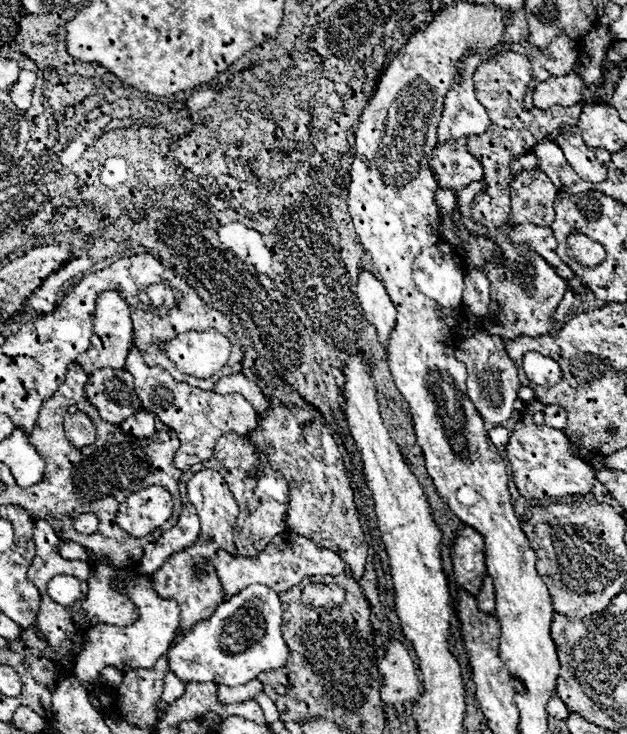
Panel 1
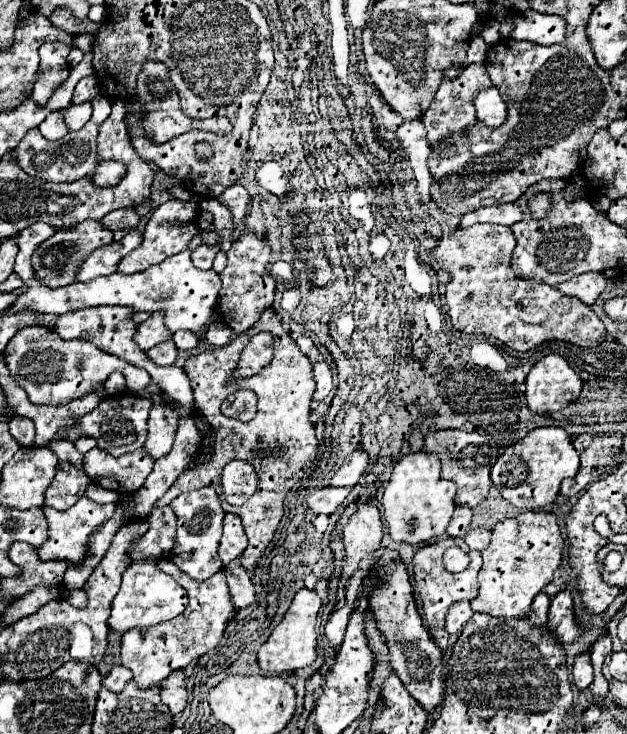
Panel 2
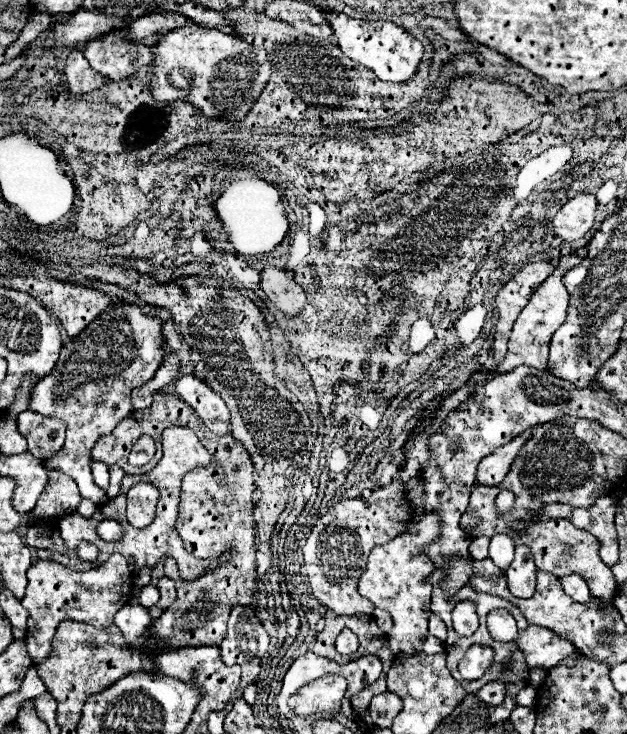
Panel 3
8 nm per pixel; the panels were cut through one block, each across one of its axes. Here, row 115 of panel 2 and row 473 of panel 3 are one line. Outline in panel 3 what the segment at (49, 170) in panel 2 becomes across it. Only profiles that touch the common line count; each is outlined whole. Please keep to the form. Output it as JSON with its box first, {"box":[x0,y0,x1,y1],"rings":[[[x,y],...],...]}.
{"box":[92,462,110,488],"rings":[[[92,462],[92,476],[100,488],[108,488],[108,482],[110,482],[108,466],[104,466],[102,462]]]}

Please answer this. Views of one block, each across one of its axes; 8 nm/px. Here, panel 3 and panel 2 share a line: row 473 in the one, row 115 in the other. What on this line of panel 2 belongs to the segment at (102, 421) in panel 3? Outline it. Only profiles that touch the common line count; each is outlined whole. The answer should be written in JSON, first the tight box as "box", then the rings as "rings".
{"box":[61,102,92,130],"rings":[[[90,102],[70,104],[67,108],[62,109],[61,112],[64,114],[66,126],[70,130],[78,130],[78,128],[82,128],[88,122],[88,118],[92,114],[92,104]]]}

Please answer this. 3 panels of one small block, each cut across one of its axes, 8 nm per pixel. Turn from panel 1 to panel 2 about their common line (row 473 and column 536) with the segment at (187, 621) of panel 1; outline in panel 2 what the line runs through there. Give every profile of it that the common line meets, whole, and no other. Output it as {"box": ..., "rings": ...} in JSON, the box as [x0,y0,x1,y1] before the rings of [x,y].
{"box":[528,194,550,218],"rings":[[[538,194],[528,202],[528,206],[530,206],[534,218],[542,218],[550,210],[550,196],[548,194]]]}

